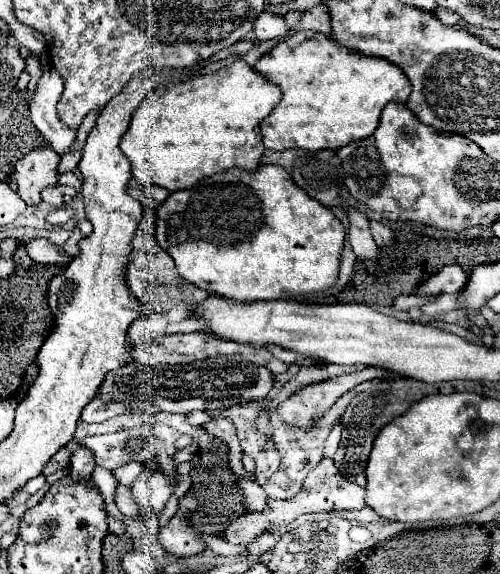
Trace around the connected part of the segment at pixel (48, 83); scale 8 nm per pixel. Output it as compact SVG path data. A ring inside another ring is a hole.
M45 69L41 75L41 81L37 85L35 99L31 103L31 121L47 141L47 145L59 153L65 155L73 149L77 131L61 123L57 117L57 101L63 91L63 79L53 69Z

